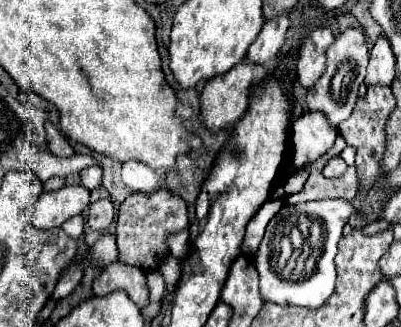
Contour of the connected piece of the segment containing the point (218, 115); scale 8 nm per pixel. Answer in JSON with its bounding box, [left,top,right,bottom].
[201,61,267,131]

